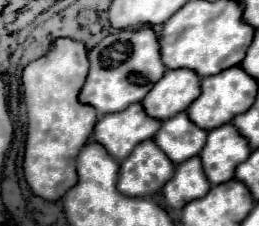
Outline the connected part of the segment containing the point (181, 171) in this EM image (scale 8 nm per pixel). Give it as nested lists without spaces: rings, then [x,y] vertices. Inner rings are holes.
[[[190,157],[176,167],[174,177],[164,185],[162,193],[172,209],[182,209],[186,203],[204,197],[210,191],[210,181],[204,175],[200,157]]]

